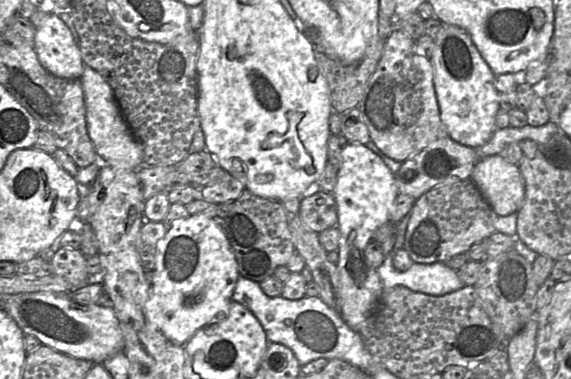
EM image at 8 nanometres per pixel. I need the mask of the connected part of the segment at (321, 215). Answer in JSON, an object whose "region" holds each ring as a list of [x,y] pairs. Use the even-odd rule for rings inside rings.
{"region":[[[332,192],[303,196],[299,214],[302,223],[318,234],[338,224],[337,204]]]}

